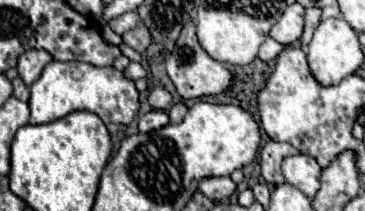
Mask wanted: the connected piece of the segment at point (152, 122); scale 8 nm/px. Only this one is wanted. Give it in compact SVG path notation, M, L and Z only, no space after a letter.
M152 110L140 116L140 132L152 132L156 128L164 128L166 124L170 124L170 118L164 110Z

